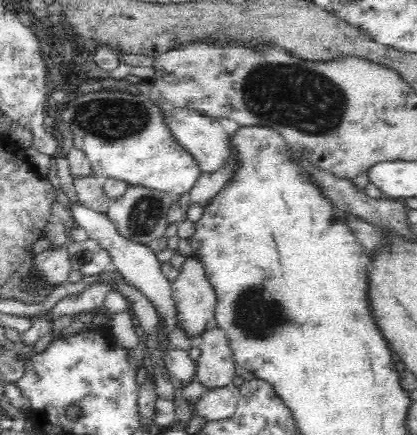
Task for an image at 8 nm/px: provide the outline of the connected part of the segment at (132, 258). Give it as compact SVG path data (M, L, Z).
M76 202L71 206L73 213L73 219L75 219L75 225L79 226L89 235L89 239L97 241L100 246L110 255L111 269L116 274L119 274L125 281L136 289L139 289L157 309L159 318L164 318L170 330L170 348L175 349L187 349L189 350L197 341L187 339L175 324L177 324L175 303L172 299L172 288L170 287L170 281L163 275L161 271L162 264L157 259L156 253L149 248L146 244L136 243L123 237L116 229L115 226L109 221L106 214L97 213L85 206Z

